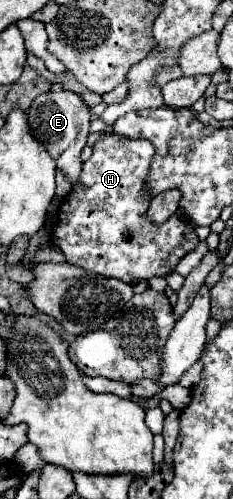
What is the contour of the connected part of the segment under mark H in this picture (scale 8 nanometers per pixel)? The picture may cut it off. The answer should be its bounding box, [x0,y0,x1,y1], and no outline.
[52,132,198,284]

